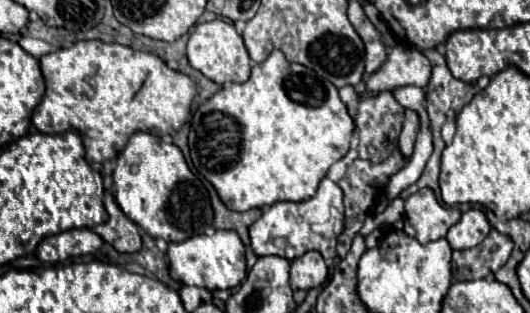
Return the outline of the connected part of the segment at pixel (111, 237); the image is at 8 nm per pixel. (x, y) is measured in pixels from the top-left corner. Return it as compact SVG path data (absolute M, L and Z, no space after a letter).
M104 192L104 208L108 212L108 220L104 224L98 224L94 232L100 234L102 240L112 244L118 252L138 252L142 246L138 226L126 218L112 192Z

